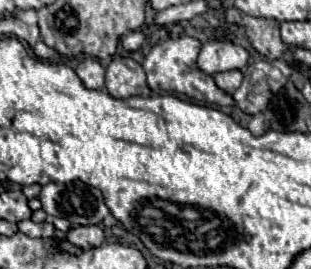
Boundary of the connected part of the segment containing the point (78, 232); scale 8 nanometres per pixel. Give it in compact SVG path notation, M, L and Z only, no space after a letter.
M78 226L68 230L68 242L80 248L96 248L104 240L104 232L98 226Z

